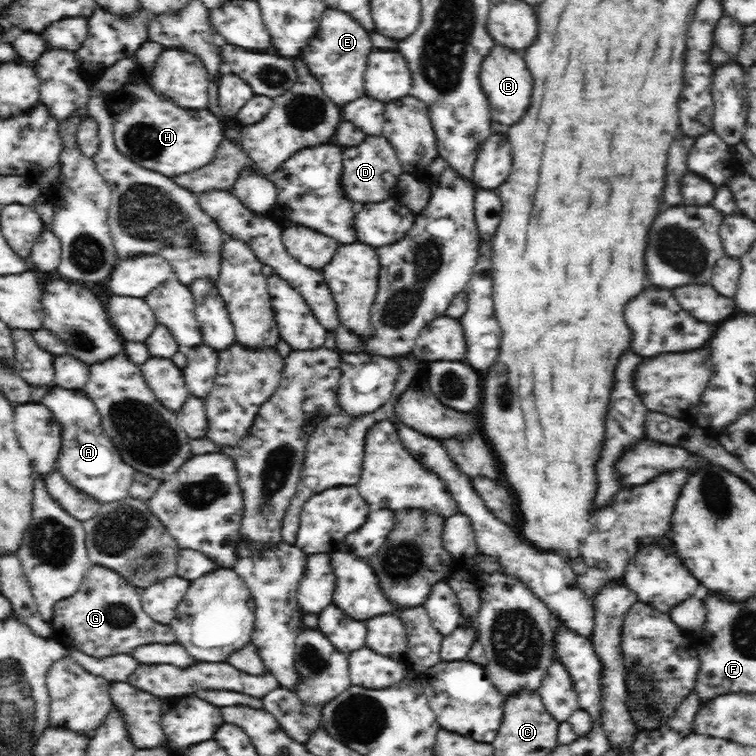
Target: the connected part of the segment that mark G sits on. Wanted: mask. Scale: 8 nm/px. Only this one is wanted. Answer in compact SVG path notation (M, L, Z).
M92 565L85 572L81 587L72 596L55 604L50 623L53 627L52 638L56 642L74 646L78 651L97 659L120 654L132 655L138 647L144 645L170 645L178 642L170 625L160 624L144 612L140 589L131 585L114 569L102 565Z

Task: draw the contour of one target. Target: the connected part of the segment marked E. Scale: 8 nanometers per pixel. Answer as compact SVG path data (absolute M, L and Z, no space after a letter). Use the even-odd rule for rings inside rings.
M327 8L319 22L316 36L301 52L310 72L320 81L324 94L342 108L346 102L363 97L366 58L372 52L368 31L345 12Z

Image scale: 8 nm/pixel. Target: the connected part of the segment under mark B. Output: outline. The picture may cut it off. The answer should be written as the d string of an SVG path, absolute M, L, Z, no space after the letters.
M494 46L489 51L490 54L485 56L478 76L478 79L481 80L482 91L490 101L493 120L500 122L500 124L514 124L524 116L524 112L530 106L530 96L532 96L530 72L528 72L522 56L512 52L510 48Z

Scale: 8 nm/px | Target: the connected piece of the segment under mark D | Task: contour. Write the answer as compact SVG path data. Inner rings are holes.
M368 137L360 148L345 147L342 151L343 172L341 188L345 190L345 197L354 202L382 202L396 195L400 185L400 176L404 173L397 153L386 137Z

